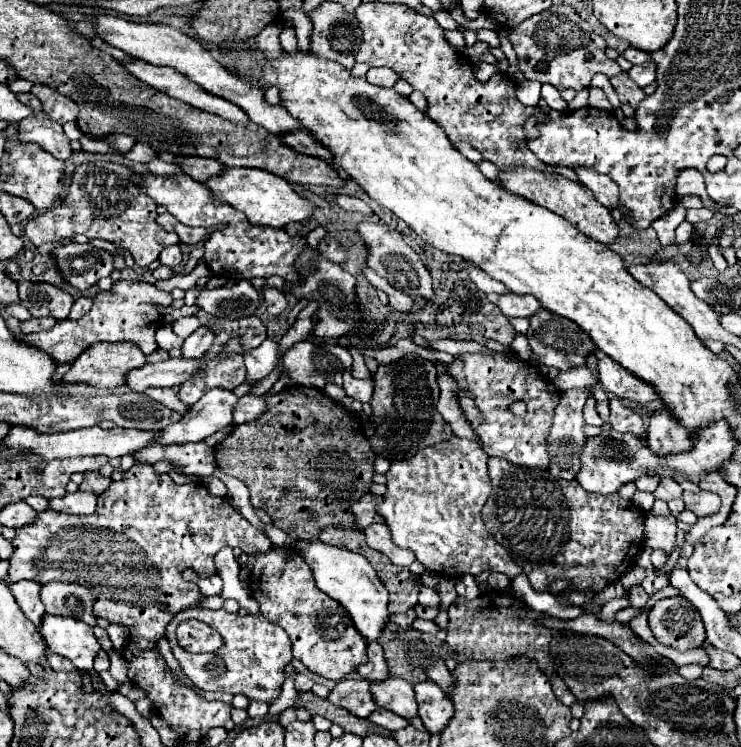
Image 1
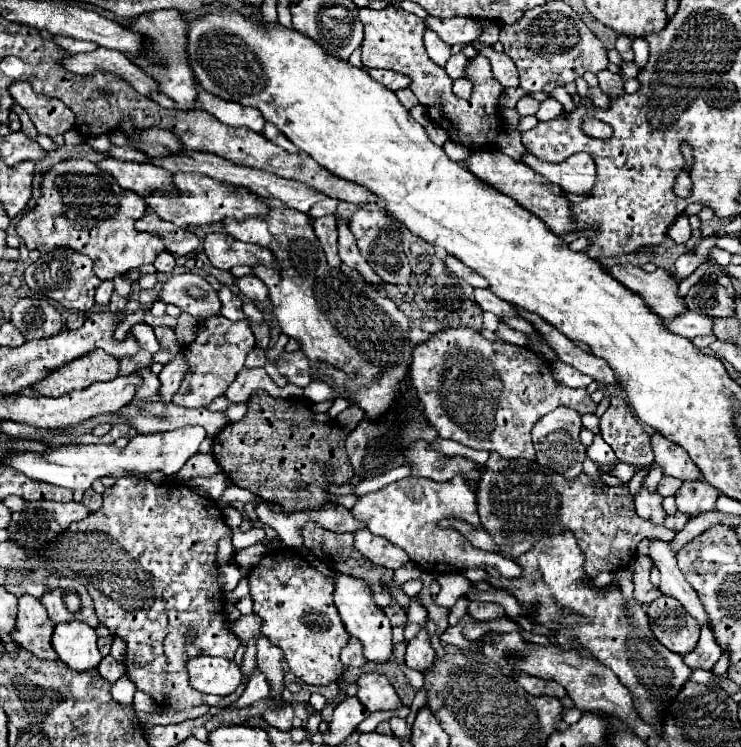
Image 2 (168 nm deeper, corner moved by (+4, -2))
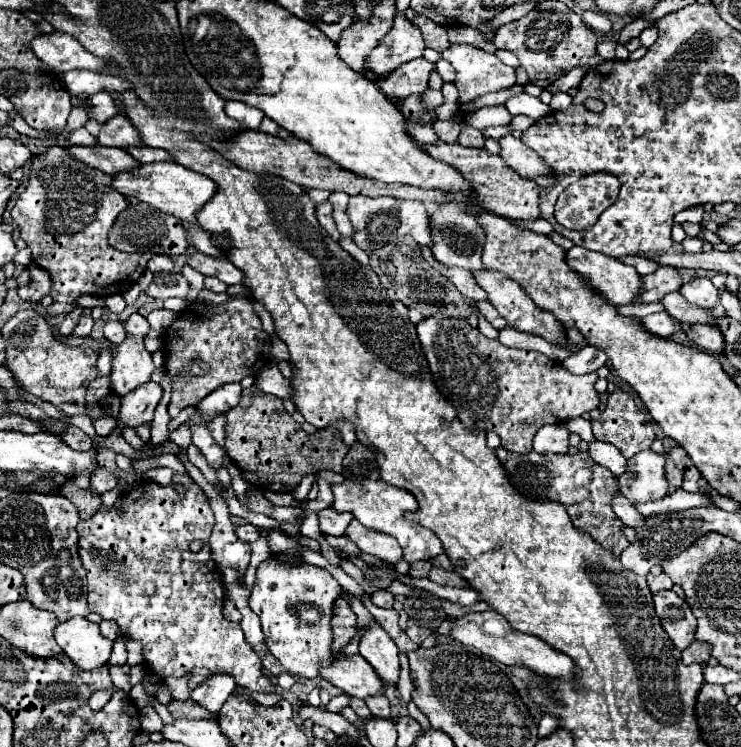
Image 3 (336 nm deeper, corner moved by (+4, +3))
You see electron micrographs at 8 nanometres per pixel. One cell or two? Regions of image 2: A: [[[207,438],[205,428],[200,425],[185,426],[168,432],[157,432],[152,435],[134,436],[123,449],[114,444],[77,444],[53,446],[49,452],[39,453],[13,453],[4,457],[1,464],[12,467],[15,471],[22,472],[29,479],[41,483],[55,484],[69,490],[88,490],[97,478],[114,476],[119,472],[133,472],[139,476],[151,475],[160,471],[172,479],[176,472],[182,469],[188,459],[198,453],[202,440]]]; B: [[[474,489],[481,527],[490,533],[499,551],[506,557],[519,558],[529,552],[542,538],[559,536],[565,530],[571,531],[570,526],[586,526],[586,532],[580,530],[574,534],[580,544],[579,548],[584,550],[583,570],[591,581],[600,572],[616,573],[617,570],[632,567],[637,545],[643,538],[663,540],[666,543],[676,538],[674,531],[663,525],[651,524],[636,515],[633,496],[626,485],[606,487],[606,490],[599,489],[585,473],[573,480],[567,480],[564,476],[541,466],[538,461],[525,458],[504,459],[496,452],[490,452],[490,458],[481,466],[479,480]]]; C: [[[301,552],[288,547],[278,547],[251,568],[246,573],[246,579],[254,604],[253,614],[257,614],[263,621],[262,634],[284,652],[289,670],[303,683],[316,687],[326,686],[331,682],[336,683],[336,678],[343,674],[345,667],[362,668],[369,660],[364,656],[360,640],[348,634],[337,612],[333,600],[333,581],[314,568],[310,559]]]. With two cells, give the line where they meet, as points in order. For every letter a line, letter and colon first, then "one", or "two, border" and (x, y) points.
A: one
B: one
C: two, border (350, 636), (339, 652), (339, 659), (345, 666)

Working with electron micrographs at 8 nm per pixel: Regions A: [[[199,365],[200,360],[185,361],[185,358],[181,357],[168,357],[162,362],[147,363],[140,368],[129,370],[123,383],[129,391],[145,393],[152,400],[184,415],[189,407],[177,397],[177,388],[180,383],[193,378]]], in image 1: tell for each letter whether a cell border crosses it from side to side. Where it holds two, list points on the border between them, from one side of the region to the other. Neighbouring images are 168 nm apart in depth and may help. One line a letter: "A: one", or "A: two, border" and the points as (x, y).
A: two, border (176, 388), (174, 386), (148, 387), (145, 392)

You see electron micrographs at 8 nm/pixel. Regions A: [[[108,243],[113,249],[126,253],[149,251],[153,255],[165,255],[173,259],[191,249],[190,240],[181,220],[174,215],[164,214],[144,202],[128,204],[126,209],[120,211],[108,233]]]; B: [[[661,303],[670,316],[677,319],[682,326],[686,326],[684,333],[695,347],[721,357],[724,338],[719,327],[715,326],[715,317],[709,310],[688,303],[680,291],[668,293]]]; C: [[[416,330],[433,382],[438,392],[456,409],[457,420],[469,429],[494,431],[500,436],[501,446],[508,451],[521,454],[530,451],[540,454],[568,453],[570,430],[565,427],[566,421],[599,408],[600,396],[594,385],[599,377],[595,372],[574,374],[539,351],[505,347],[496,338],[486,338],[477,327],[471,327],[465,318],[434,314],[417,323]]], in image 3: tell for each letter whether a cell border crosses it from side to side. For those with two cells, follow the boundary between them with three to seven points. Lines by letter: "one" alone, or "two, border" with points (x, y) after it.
A: one
B: two, border (686, 326), (696, 322), (703, 322), (718, 329)
C: two, border (564, 424), (561, 422), (544, 424), (532, 439), (533, 450)

